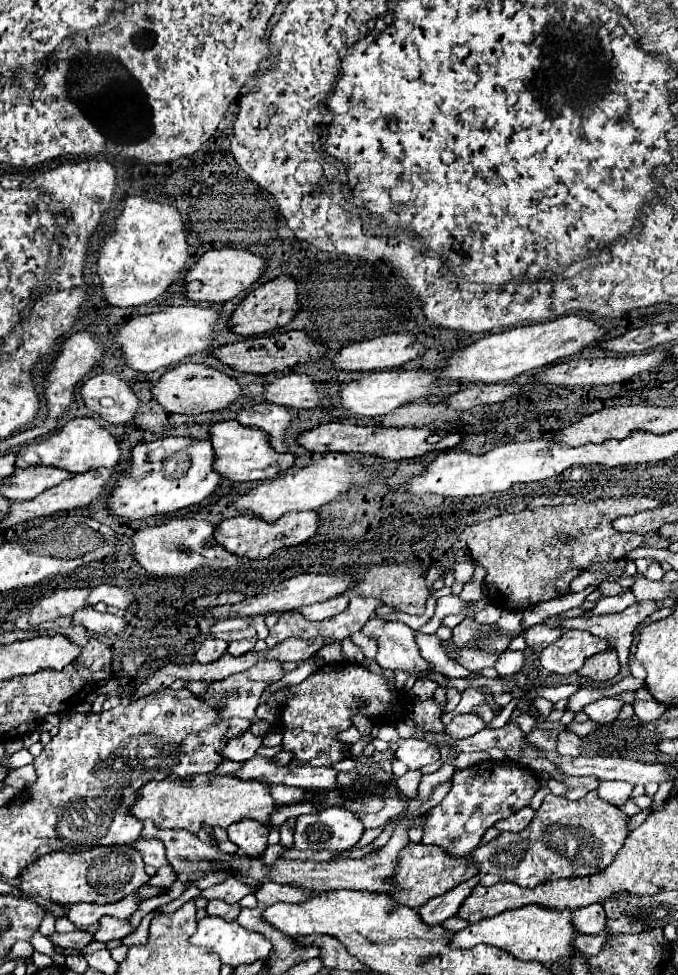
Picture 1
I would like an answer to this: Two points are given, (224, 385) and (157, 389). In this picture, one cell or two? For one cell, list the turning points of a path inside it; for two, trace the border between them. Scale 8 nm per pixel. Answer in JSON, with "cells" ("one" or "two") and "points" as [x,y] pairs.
{"cells":"one","points":[[186,392]]}

